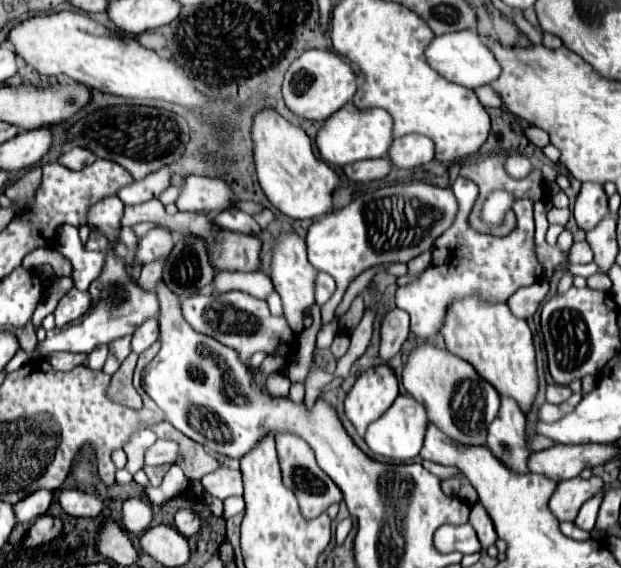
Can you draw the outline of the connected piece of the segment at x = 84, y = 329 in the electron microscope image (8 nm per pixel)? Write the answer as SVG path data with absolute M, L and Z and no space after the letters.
M108 256L106 268L100 274L100 278L96 278L88 292L92 294L92 308L80 316L78 320L54 328L46 334L44 342L36 344L36 352L40 356L50 356L52 352L64 350L64 352L92 352L98 344L110 344L116 338L122 338L126 334L134 334L134 330L146 320L146 318L156 318L156 294L154 292L144 292L140 290L126 274L126 266L122 260L116 260L114 256Z

